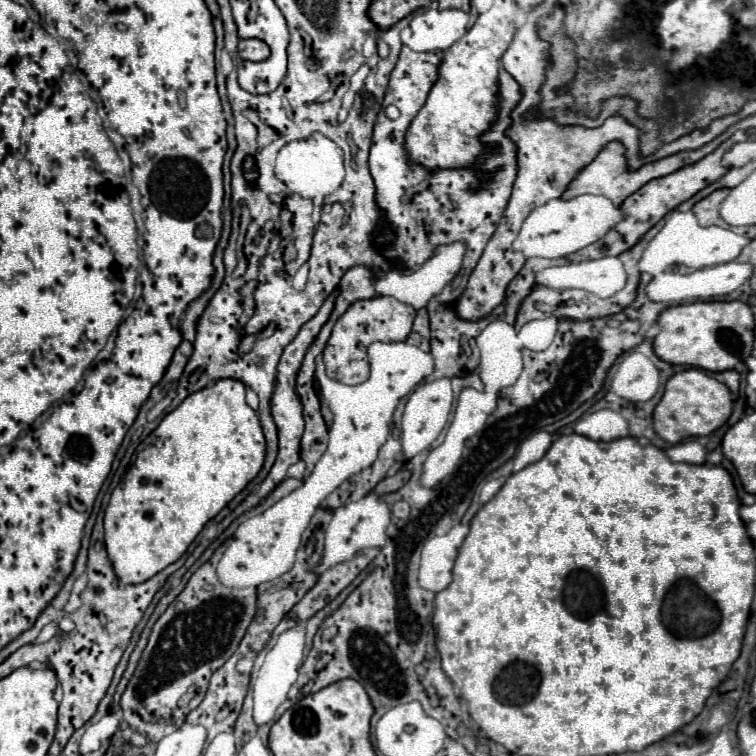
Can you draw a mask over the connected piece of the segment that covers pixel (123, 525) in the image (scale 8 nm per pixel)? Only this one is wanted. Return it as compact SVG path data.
M218 380L194 392L176 410L166 414L160 426L136 448L132 468L124 476L124 482L114 488L104 516L106 550L122 584L150 580L176 562L200 534L204 524L260 472L266 456L266 440L260 420L246 404L244 396L246 386L240 384L240 380Z

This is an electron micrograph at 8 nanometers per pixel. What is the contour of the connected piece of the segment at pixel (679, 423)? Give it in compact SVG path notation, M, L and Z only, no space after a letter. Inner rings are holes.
M688 368L666 382L664 396L654 410L654 430L666 442L680 444L694 436L710 436L714 430L726 424L730 414L732 414L730 390L716 378L708 376L704 370Z

